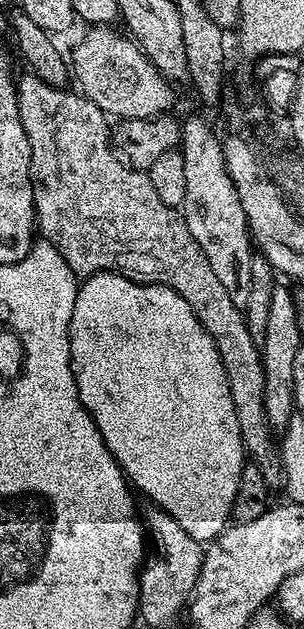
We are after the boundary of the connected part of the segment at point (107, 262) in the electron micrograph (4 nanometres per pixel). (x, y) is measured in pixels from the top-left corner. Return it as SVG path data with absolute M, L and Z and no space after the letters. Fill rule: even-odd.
M29 71L23 72L23 74L23 77L19 76L16 81L18 110L20 111L20 123L24 127L24 135L28 135L28 147L32 151L30 178L32 179L32 191L34 192L34 215L37 232L45 240L54 244L56 251L60 251L60 255L64 255L64 263L68 263L68 267L72 267L72 271L79 278L88 278L93 273L118 273L121 277L129 279L129 281L140 281L143 285L163 285L168 287L172 291L176 291L176 295L180 295L180 299L184 299L184 303L188 303L188 307L192 307L192 311L196 315L198 322L204 327L204 331L208 331L208 335L212 335L212 343L216 343L216 351L220 355L222 366L228 379L228 391L232 395L232 407L236 407L236 419L240 423L242 448L246 450L246 456L252 464L260 467L260 472L262 472L264 479L271 487L281 486L284 481L282 475L282 450L276 440L275 430L270 428L268 415L264 415L264 373L262 371L262 355L259 342L254 341L252 335L248 335L248 327L244 320L243 310L238 308L235 303L232 303L231 296L224 291L223 284L219 282L219 277L215 276L215 272L212 271L211 264L205 258L200 245L196 243L196 239L188 231L183 214L175 206L163 203L160 195L156 195L156 190L152 188L149 176L143 170L130 168L114 152L114 146L110 143L111 122L108 120L107 114L103 113L100 107L96 107L96 103L92 103L81 92L73 91L74 93L70 93L71 90L69 88L53 89L51 85L44 83L44 79L40 79L36 74Z

